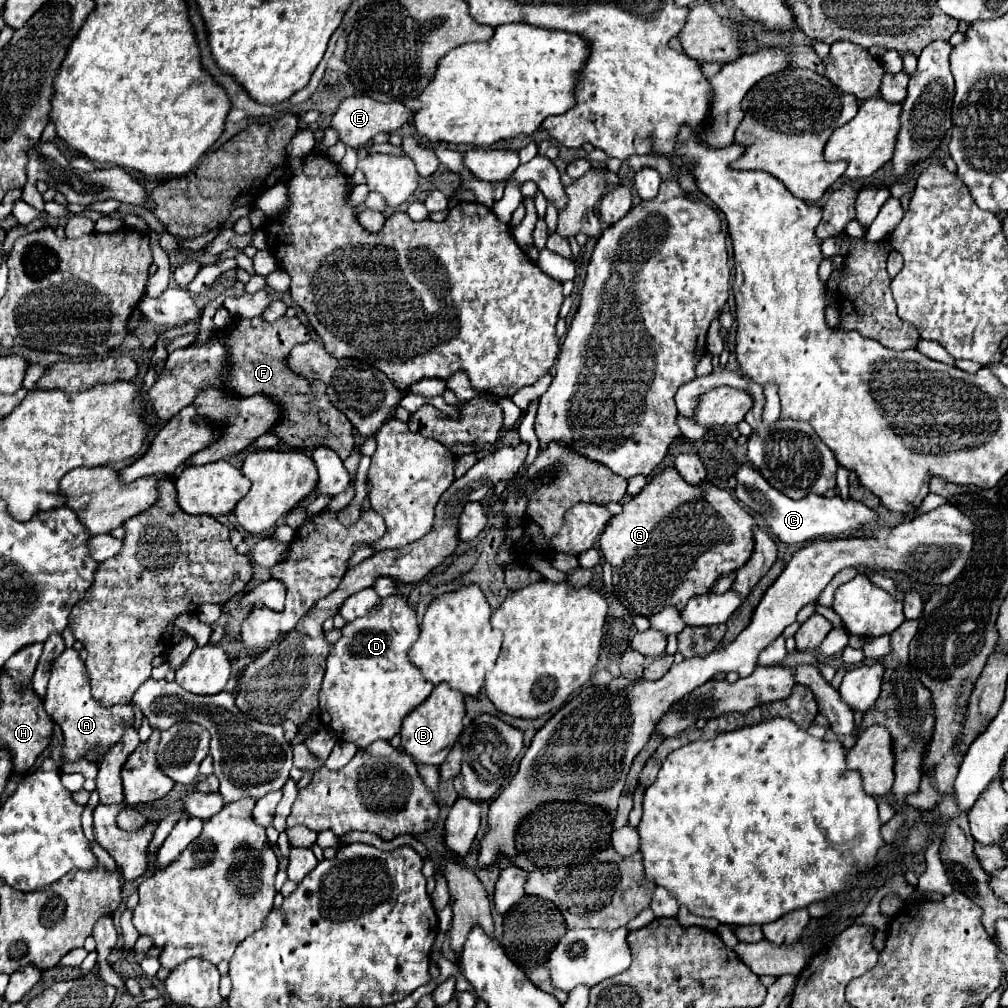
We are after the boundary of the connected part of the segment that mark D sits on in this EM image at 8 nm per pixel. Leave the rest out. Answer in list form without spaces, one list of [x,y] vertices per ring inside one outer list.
[[[403,596],[383,598],[383,604],[379,608],[373,608],[371,612],[367,612],[367,616],[349,622],[343,628],[343,638],[333,646],[327,658],[327,672],[319,692],[317,708],[323,726],[333,728],[339,740],[353,742],[359,750],[365,750],[375,740],[391,740],[395,734],[399,734],[403,718],[411,714],[419,704],[423,704],[433,690],[433,684],[423,680],[421,672],[409,660],[409,650],[415,644],[417,636],[419,626],[415,620],[415,610]]]

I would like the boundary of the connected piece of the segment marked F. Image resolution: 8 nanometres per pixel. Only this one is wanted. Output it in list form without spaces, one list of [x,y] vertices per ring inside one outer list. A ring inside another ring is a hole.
[[[283,316],[275,322],[265,322],[263,318],[251,318],[251,320],[233,318],[233,322],[217,334],[229,352],[227,380],[223,380],[225,386],[239,396],[267,394],[281,404],[283,418],[271,432],[275,432],[291,448],[299,448],[307,454],[313,452],[313,448],[319,444],[335,450],[341,460],[345,460],[353,452],[355,448],[351,432],[353,426],[347,420],[347,416],[343,416],[343,412],[339,412],[329,402],[325,386],[319,382],[309,384],[307,380],[295,376],[285,366],[285,358],[289,356],[291,348],[311,338],[309,330],[299,322],[297,316],[295,318]]]

